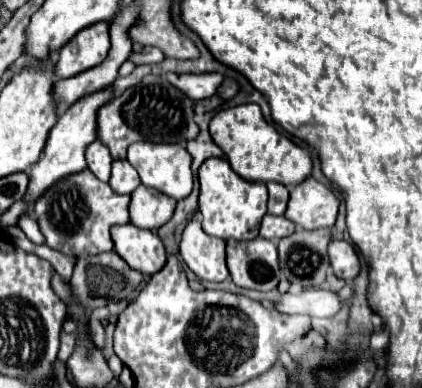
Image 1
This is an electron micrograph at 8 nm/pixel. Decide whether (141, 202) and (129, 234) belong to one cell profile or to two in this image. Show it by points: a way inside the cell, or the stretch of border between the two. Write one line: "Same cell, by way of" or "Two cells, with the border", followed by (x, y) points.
Two cells, with the border (130, 223), (134, 224), (134, 226), (137, 226), (138, 228), (156, 231)

